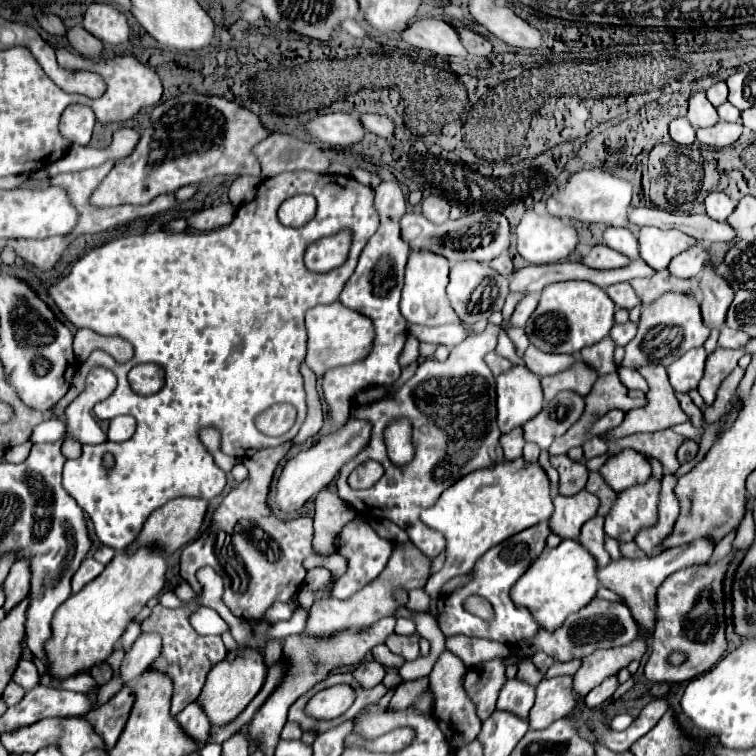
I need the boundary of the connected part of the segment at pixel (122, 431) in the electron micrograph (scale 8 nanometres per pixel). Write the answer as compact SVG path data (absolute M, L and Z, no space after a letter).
M118 416L110 420L110 430L108 430L108 440L122 442L128 440L136 430L136 420L132 416Z

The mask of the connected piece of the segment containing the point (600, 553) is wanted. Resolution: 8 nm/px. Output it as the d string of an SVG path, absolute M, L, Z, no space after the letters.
M602 516L590 518L582 526L582 532L580 532L580 538L578 538L580 544L586 546L592 552L598 566L606 566L610 562L610 556L604 548L604 538L606 538L606 534L604 534L604 518Z

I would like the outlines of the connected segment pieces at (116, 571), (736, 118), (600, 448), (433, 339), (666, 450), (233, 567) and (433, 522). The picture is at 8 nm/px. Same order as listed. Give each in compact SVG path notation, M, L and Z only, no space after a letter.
M138 546L134 550L134 554L116 552L112 562L106 564L104 572L98 578L88 582L80 592L72 594L68 598L68 602L64 602L64 606L60 606L60 610L56 610L54 620L52 620L52 638L48 642L48 658L52 662L48 672L56 678L68 678L68 676L74 676L76 672L84 672L84 670L92 668L98 662L104 662L104 658L108 658L112 654L114 644L118 642L118 638L122 636L126 626L138 616L138 612L148 604L150 598L154 598L162 592L162 588L166 584L166 570L168 570L168 562L166 562L162 548Z
M724 102L722 106L718 106L716 112L724 122L740 122L740 110L734 108L730 102Z
M592 438L582 448L584 448L584 460L590 460L594 456L600 456L600 454L604 454L608 450L608 446L604 444L602 438Z
M412 324L410 332L416 334L420 342L444 344L448 348L454 348L458 342L462 342L468 336L468 332L464 330L462 324L444 324L444 326L438 326L438 328L428 328L428 326Z
M660 430L654 434L632 434L630 438L622 438L622 440L610 440L608 446L614 450L622 450L622 448L634 448L640 454L658 460L666 472L676 472L680 468L676 450L682 444L684 436L672 432L672 430Z
M286 442L278 448L260 450L252 458L244 458L248 478L222 500L214 512L210 528L190 542L180 556L180 576L194 588L194 592L202 592L202 584L196 578L196 572L202 566L212 566L222 576L224 602L232 614L242 620L258 622L276 600L292 598L306 576L304 560L318 554L312 546L312 518L280 522L266 506L272 474L290 446L292 442Z
M522 458L496 464L494 468L476 470L460 482L452 484L438 502L420 514L420 520L432 530L440 530L446 538L446 562L442 570L430 576L424 586L432 598L440 598L440 588L446 580L468 574L474 564L498 542L542 522L552 514L550 482L538 464L528 464Z

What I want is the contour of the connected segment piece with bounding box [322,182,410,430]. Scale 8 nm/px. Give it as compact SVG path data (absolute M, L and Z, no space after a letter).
M382 182L380 186L374 188L374 206L380 216L380 226L376 234L368 240L366 248L360 254L358 266L350 280L346 282L344 290L340 292L340 302L344 302L346 308L352 308L366 318L372 320L374 324L374 346L372 352L344 368L332 368L324 374L322 378L322 390L324 398L328 402L328 416L332 428L340 428L350 420L350 406L354 394L358 394L362 388L372 386L386 386L398 380L400 376L400 364L398 356L404 348L406 340L406 320L398 310L400 302L400 290L404 286L404 266L408 258L408 244L400 238L400 218L406 212L406 198L398 186L398 182Z

